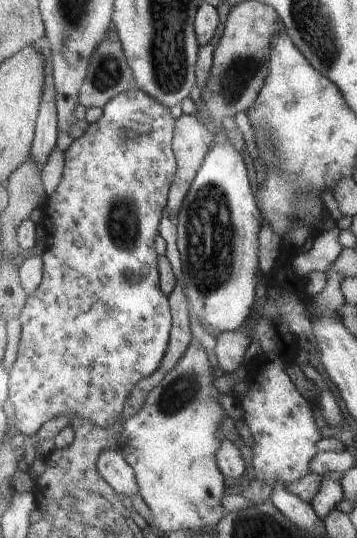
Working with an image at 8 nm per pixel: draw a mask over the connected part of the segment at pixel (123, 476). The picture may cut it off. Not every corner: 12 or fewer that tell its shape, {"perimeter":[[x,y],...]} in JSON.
{"perimeter":[[105,450],[98,468],[119,494],[140,494],[136,470],[121,450]]}

